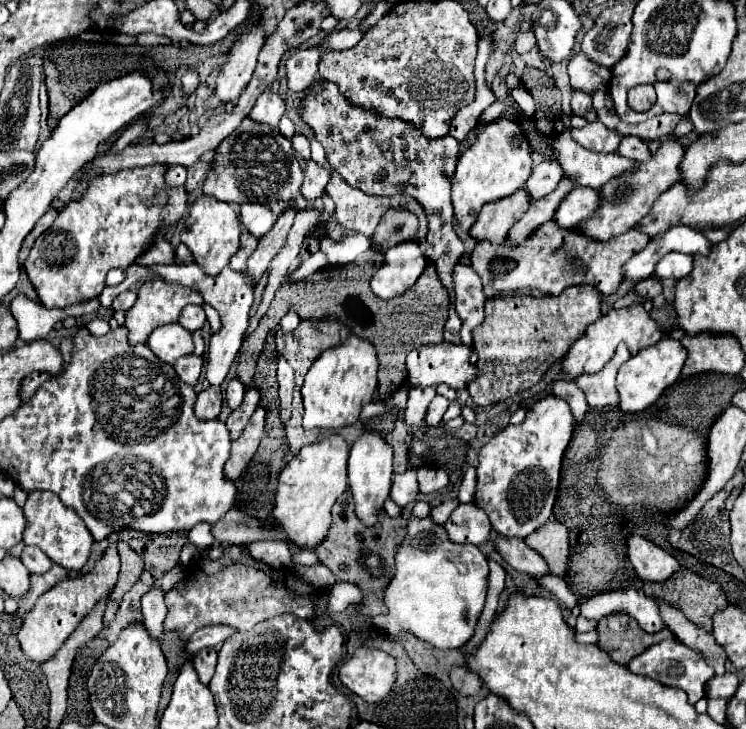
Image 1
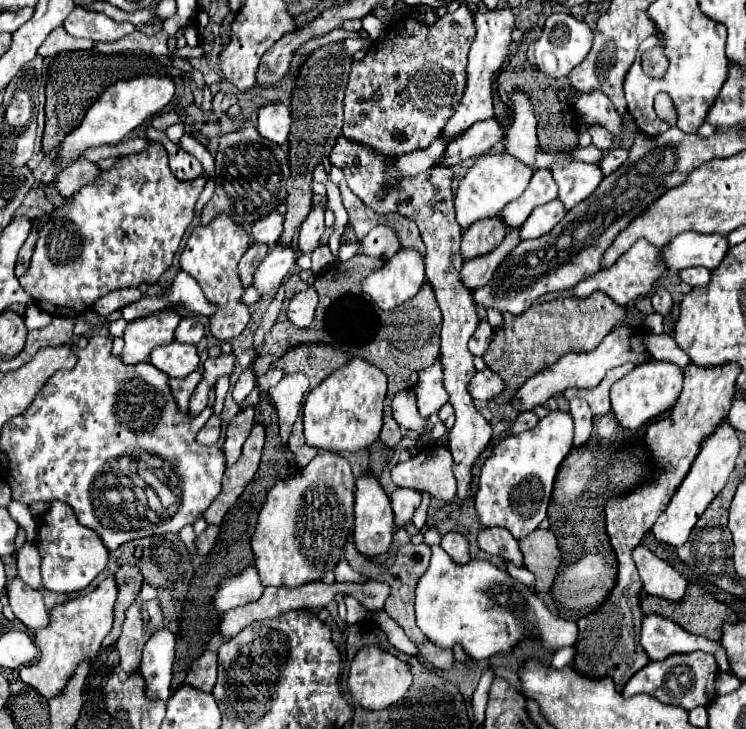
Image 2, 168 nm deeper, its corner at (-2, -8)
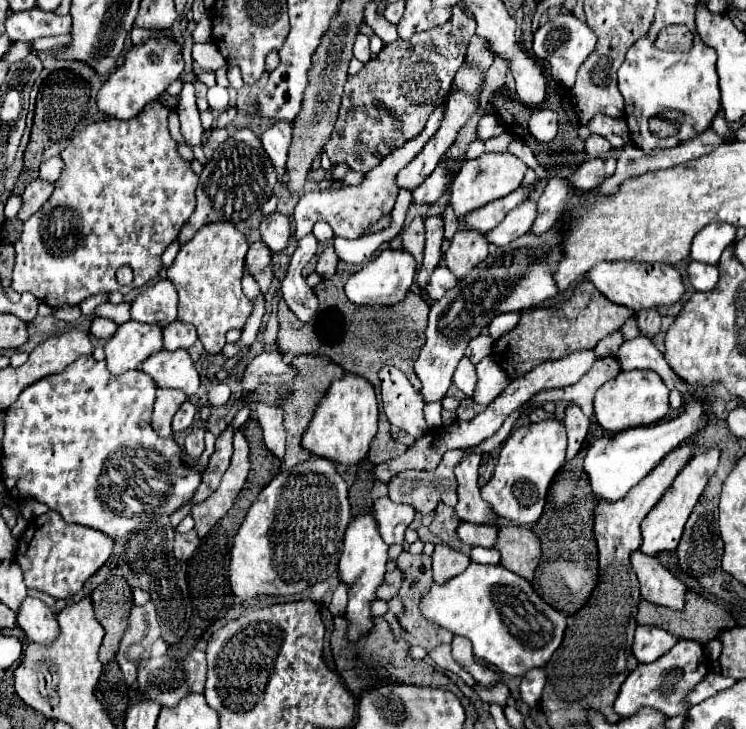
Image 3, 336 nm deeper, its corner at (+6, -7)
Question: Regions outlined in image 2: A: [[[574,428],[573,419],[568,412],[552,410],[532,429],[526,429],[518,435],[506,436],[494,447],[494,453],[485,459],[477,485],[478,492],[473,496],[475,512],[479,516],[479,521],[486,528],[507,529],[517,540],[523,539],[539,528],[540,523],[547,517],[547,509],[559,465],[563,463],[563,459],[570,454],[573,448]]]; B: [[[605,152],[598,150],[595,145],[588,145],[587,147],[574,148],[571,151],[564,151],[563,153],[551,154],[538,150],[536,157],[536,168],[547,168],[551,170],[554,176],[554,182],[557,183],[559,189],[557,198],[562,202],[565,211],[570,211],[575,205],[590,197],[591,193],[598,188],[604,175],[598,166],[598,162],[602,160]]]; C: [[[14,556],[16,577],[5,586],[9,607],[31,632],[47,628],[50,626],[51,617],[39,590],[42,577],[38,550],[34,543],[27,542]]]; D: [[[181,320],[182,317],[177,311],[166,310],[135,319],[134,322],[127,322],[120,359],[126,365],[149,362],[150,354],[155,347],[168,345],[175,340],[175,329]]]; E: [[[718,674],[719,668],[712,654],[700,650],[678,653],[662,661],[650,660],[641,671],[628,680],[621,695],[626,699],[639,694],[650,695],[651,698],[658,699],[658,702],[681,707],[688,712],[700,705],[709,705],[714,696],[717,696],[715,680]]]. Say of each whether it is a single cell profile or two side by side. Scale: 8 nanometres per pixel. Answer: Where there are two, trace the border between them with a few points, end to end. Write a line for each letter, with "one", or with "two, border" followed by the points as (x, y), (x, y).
A: one
B: two, border (570, 151), (569, 154), (575, 160), (597, 164)
C: two, border (16, 577), (28, 586), (38, 590)
D: one
E: one

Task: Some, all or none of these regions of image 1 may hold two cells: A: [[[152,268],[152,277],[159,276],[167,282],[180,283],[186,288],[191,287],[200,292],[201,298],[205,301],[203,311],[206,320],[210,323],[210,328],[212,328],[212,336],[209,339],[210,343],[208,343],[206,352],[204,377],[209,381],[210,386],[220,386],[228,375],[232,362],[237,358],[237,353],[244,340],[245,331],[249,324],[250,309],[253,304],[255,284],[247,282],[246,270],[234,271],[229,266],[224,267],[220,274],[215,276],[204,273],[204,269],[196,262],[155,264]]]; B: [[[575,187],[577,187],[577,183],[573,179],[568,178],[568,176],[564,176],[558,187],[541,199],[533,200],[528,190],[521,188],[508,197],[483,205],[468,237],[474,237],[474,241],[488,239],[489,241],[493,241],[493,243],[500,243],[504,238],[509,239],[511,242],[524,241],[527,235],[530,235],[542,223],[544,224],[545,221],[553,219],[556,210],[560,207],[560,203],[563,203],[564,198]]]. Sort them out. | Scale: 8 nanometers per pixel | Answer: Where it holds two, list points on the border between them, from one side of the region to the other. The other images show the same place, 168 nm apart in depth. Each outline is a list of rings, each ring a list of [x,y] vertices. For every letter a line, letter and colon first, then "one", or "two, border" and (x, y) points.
A: two, border (205, 304), (208, 303), (217, 312), (220, 321), (219, 327), (212, 333)
B: two, border (533, 200), (523, 215), (510, 228), (507, 237)

